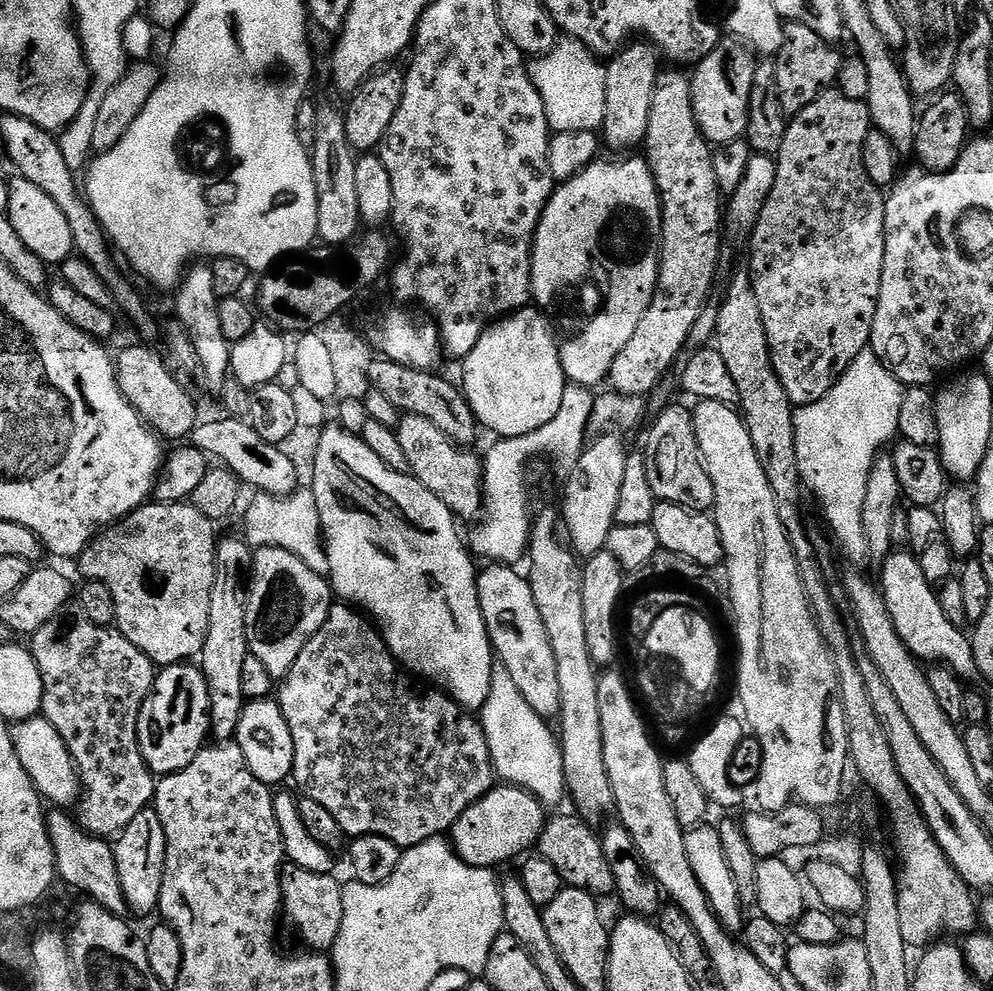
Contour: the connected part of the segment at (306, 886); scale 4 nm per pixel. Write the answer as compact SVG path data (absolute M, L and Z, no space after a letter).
M285 863L280 869L280 907L283 919L288 919L288 924L300 935L305 949L316 954L331 953L336 945L338 930L342 930L342 898L344 889L341 881L335 880L332 874L314 874L310 870L302 870L296 864Z

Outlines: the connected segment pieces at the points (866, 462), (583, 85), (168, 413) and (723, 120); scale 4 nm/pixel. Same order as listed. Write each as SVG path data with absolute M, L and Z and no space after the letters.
M866 350L850 362L840 381L821 400L797 407L792 417L803 487L816 495L828 519L828 528L836 535L848 560L868 556L862 532L866 478L870 478L870 466L881 455L880 447L900 431L898 410L902 407L904 390L899 378L890 374L872 351Z
M561 39L555 48L533 59L527 69L542 98L548 127L553 133L596 132L603 129L606 114L606 67L581 40Z
M151 347L124 348L115 353L114 365L116 367L116 381L133 410L139 414L141 420L165 441L184 442L191 437L196 429L196 404L192 396L180 385L179 380L168 370L169 363L165 357L151 352Z
M721 42L695 65L693 72L696 73L691 73L694 118L709 145L719 146L744 139L744 131L748 125L750 90L754 86L756 73L756 64L748 57L749 49L744 48Z

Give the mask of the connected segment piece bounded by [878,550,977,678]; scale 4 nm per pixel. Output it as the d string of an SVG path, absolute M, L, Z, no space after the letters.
M896 550L882 561L878 587L884 594L886 610L890 610L890 618L894 622L894 630L898 630L898 638L906 642L913 656L921 662L931 662L936 666L947 666L961 678L975 677L976 659L971 639L961 629L946 618L940 605L937 589L929 584L926 574L922 574L919 559L911 551Z

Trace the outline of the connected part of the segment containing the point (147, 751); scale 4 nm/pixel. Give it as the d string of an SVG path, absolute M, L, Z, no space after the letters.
M192 662L161 667L156 673L156 681L152 684L152 692L146 698L146 702L138 714L136 737L146 766L157 777L174 774L178 770L190 766L190 762L194 762L194 758L200 753L201 748L205 747L209 736L208 683L203 672Z

